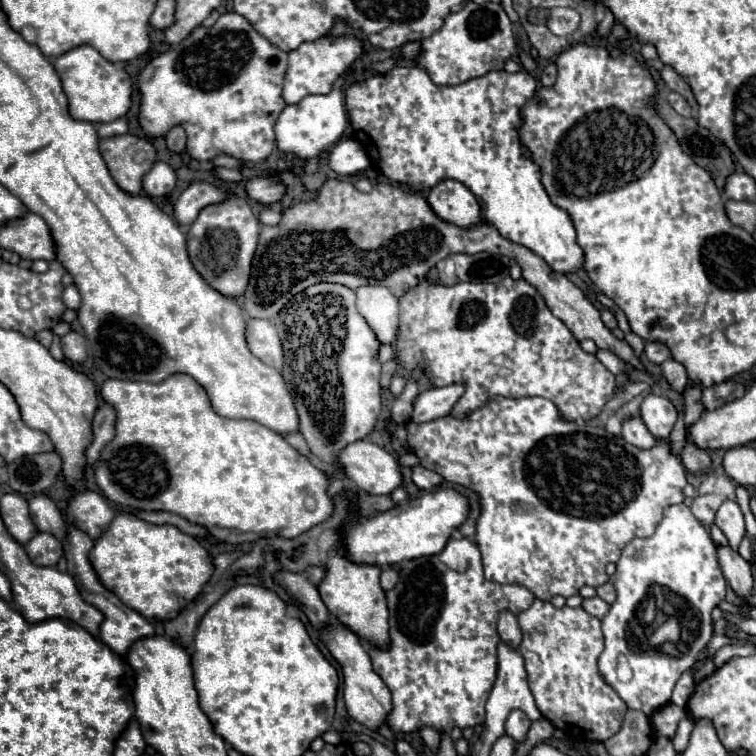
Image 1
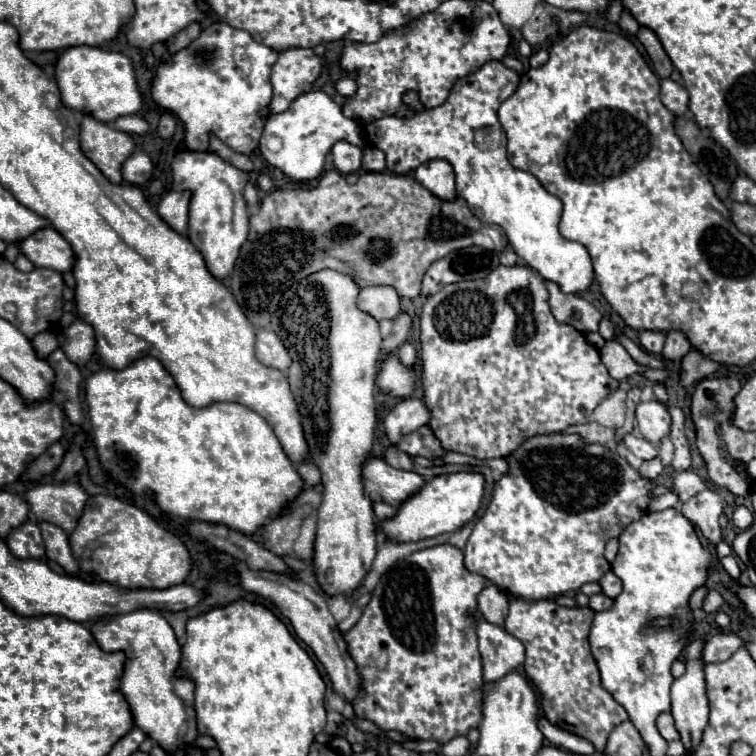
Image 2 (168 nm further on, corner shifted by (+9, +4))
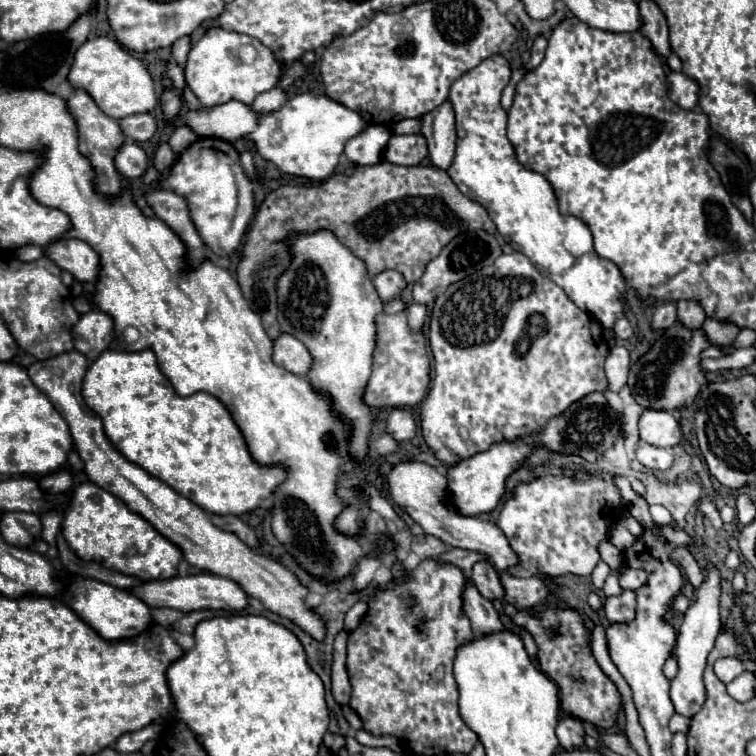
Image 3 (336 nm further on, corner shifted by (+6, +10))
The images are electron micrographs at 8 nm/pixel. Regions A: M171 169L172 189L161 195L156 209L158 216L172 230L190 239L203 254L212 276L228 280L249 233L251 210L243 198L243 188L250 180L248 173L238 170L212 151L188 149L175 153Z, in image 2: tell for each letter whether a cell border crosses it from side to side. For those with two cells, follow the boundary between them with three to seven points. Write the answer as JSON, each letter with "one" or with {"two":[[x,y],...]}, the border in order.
{"A":{"two":[[172,189],[184,187],[191,194],[188,202],[187,235]]}}

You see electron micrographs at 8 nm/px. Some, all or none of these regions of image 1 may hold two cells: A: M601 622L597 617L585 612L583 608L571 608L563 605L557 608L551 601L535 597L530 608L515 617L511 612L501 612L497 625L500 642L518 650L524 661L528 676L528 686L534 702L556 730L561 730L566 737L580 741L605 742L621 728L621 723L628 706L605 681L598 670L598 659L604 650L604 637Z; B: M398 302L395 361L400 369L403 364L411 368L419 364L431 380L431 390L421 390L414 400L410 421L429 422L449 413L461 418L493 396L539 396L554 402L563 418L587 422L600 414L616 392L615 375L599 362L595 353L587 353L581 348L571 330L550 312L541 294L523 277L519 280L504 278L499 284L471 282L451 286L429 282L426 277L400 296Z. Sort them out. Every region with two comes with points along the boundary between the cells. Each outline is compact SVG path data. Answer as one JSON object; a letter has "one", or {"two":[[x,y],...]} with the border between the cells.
{"A":{"two":[[517,617],[521,633],[518,649]]},"B":{"two":[[431,386],[446,385],[454,381],[462,381],[464,383],[464,391],[450,412]]}}

